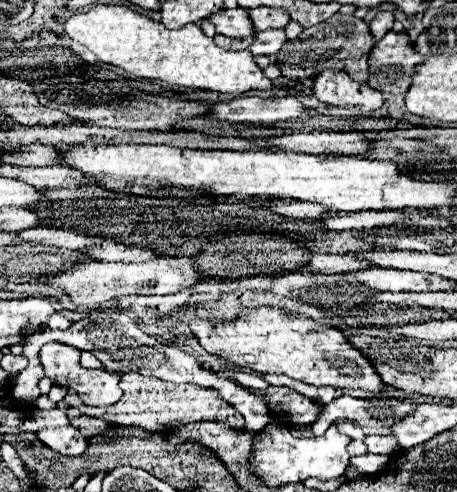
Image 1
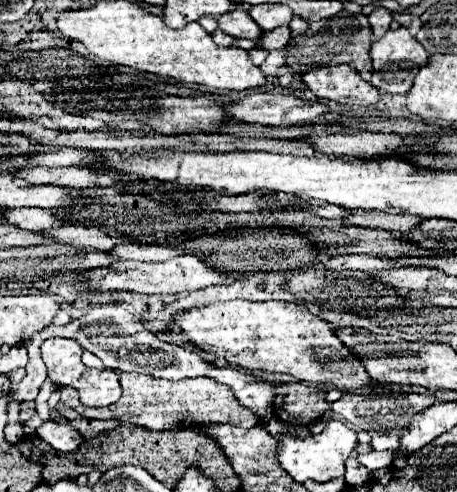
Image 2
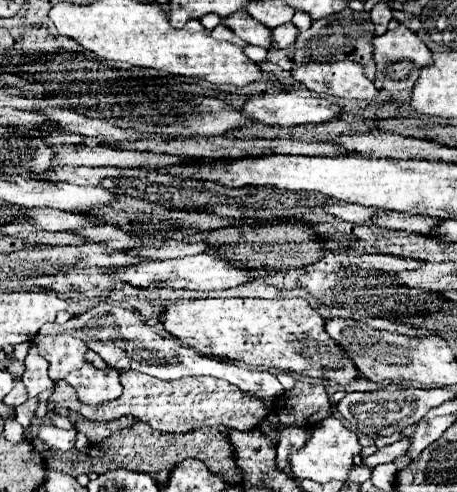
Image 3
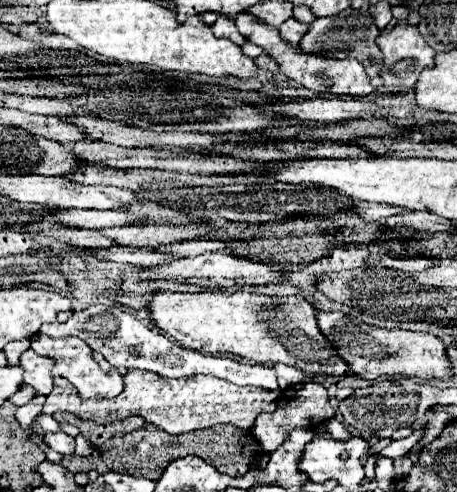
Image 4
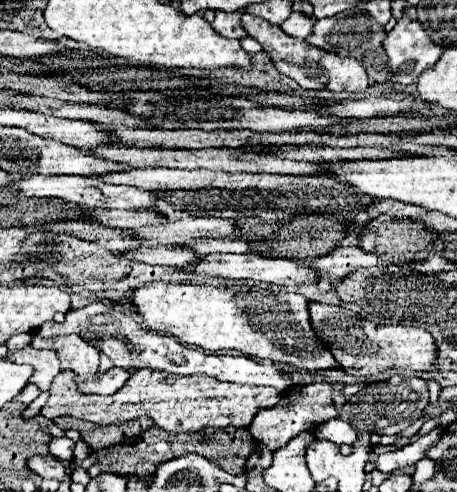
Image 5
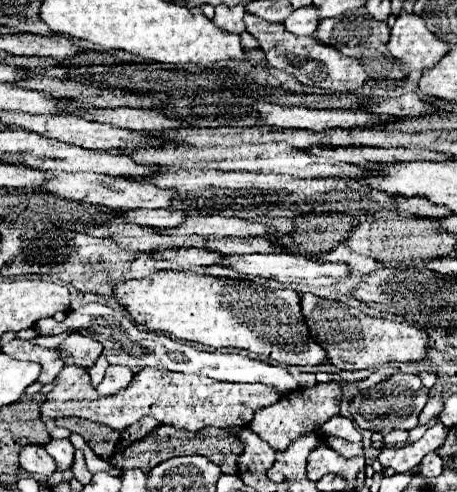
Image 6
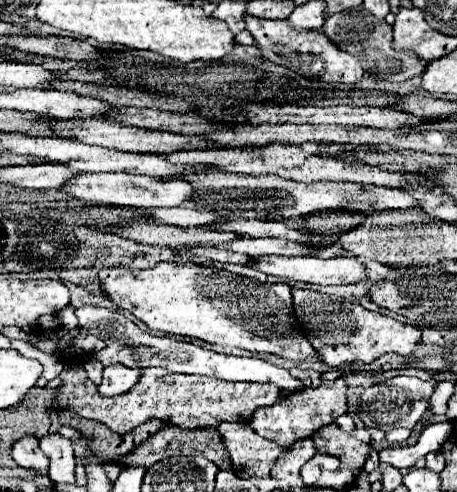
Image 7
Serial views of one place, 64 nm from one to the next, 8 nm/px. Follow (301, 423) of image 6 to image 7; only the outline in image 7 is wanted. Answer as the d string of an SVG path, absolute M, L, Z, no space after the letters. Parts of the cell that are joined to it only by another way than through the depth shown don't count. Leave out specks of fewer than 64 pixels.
M344 378L332 380L332 382L322 382L318 388L304 388L300 392L294 392L290 398L284 398L272 406L258 408L250 420L250 426L268 440L274 440L280 446L292 444L300 438L310 438L312 432L322 428L324 424L334 422L338 416L342 416L348 406L346 406L346 382Z

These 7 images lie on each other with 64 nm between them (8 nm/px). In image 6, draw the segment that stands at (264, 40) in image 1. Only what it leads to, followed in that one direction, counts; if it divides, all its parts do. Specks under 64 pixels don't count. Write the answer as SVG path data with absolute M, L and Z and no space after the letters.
M304 6L294 10L288 20L284 20L284 26L294 32L296 36L312 36L316 32L316 24L320 22L320 18L316 16L316 6Z

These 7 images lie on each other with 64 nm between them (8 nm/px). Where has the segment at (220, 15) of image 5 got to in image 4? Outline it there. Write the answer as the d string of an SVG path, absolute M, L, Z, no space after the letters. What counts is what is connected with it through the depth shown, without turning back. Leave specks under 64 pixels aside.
M218 16L218 20L214 22L212 30L214 30L214 34L218 38L228 38L228 40L232 40L238 46L244 44L244 36L240 36L236 32L236 24L232 24L232 18L228 18L228 16Z

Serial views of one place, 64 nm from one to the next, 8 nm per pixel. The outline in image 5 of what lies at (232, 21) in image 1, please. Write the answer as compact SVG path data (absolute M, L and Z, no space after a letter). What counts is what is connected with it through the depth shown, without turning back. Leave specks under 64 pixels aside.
M248 12L242 14L242 26L246 28L248 36L256 38L260 42L260 46L268 52L268 56L270 56L272 64L278 68L278 72L290 76L302 88L314 88L314 90L326 88L326 90L332 90L332 92L364 92L366 86L368 86L366 70L354 58L336 56L332 52L320 52L320 48L312 48L308 42L296 40L294 36L284 34L280 26L268 24L266 20L262 20L258 16L252 16Z

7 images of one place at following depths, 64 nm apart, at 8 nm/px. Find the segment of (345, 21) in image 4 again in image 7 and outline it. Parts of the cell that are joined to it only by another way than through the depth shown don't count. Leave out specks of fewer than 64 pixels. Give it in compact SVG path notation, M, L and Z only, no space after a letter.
M348 8L348 12L340 12L336 16L326 16L326 22L322 26L322 32L338 46L356 56L362 62L362 68L376 76L378 80L390 80L390 82L406 82L418 74L424 72L428 64L420 64L412 52L396 52L392 48L392 26L386 20L378 20L370 12L364 12L364 8Z

